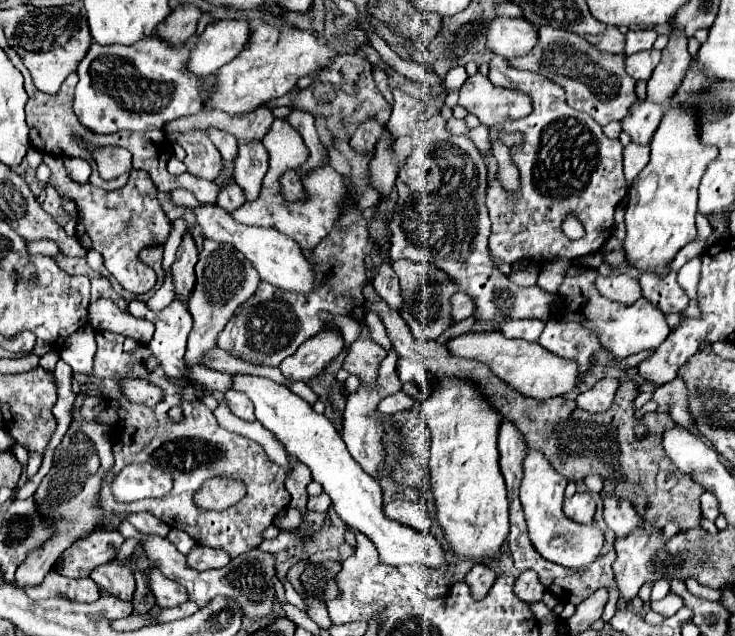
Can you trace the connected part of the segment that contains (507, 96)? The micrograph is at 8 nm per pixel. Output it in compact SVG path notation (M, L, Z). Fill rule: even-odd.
M470 76L460 90L460 106L474 114L484 126L502 126L506 118L526 118L532 112L530 98L516 90L492 86L488 76Z

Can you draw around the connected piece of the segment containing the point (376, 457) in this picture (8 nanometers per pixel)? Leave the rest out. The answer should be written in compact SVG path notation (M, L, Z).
M390 350L388 356L382 360L382 364L378 368L376 384L374 386L362 384L356 394L348 396L346 410L344 410L344 434L342 434L342 438L348 446L348 452L362 466L362 470L372 474L374 478L378 476L378 472L384 472L384 448L382 448L382 442L380 442L382 432L384 432L384 424L378 420L376 406L384 396L390 396L390 394L394 394L402 388L402 382L396 376L396 360L398 360L398 354L394 350Z

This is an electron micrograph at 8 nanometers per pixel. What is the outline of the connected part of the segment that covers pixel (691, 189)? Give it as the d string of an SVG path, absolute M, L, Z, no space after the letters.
M670 108L664 114L650 146L650 162L636 176L630 188L632 202L626 210L624 256L628 266L634 266L640 272L666 276L666 268L674 260L678 250L696 240L694 216L698 202L698 184L706 166L716 158L718 150L714 146L700 144L696 114L690 114L690 108Z

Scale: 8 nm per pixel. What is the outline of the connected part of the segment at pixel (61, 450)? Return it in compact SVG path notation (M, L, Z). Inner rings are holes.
M90 396L90 398L84 400L84 406L72 414L72 426L66 432L62 444L56 448L54 464L52 464L48 476L44 476L40 488L34 494L36 504L40 506L40 510L44 514L54 516L54 520L62 516L62 518L66 518L66 524L62 522L62 526L56 526L58 534L50 542L46 542L42 548L34 550L26 558L24 564L20 564L20 568L16 570L16 584L20 588L42 584L44 576L50 572L50 568L54 566L58 556L68 546L72 546L74 540L82 532L92 530L98 522L102 522L102 510L98 510L96 500L98 500L100 482L102 482L106 470L114 462L110 428L108 426L100 426L100 424L94 422L94 418L100 414L100 410L104 410L104 406L106 404L104 404L104 400L100 396Z

